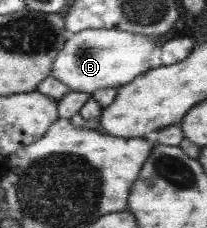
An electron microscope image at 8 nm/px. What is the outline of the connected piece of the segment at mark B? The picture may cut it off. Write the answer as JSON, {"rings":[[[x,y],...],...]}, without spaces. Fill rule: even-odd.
{"rings":[[[106,28],[84,29],[68,37],[60,56],[56,58],[52,77],[61,80],[71,91],[91,94],[98,88],[117,90],[150,70],[148,61],[154,47],[152,37]]]}

